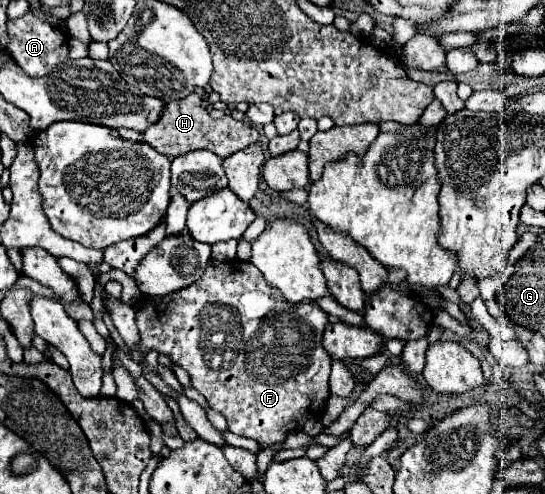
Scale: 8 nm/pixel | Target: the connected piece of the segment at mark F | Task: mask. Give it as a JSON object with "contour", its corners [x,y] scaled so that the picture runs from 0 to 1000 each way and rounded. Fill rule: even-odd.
{"contour":[[[385,524],[389,536],[378,540],[356,581],[297,605],[264,605],[264,621],[250,638],[257,706],[264,715],[275,706],[305,715],[316,735],[341,747],[352,779],[378,804],[382,820],[415,844],[418,872],[466,889],[481,905],[514,897],[532,872],[554,868],[569,844],[587,848],[594,836],[591,820],[606,800],[606,719],[591,702],[602,638],[580,613],[525,613],[510,585],[492,581],[462,532],[437,524],[393,528]]]}

